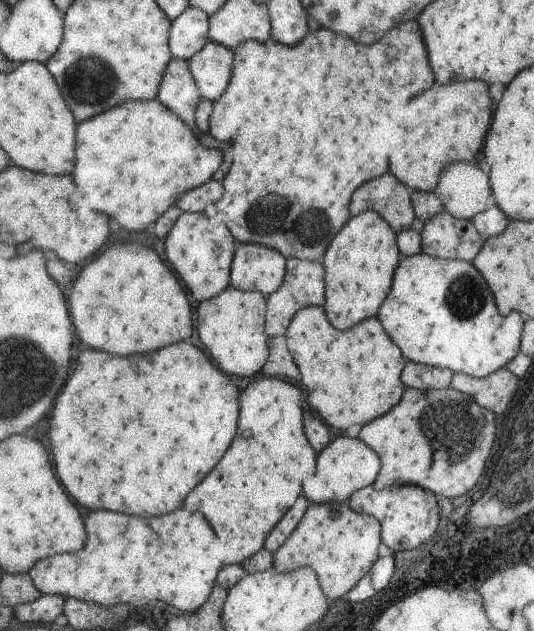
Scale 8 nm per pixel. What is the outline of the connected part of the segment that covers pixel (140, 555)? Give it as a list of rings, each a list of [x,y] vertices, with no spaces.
[[[177,509],[169,515],[151,519],[121,515],[113,511],[91,511],[85,517],[85,527],[89,527],[89,543],[85,543],[81,551],[49,556],[28,571],[33,585],[42,595],[62,595],[66,599],[77,598],[85,602],[101,603],[105,607],[127,603],[137,609],[149,601],[165,601],[179,611],[193,613],[211,597],[212,589],[217,585],[217,574],[225,566],[225,555],[221,555],[223,545],[219,543],[221,535],[217,535],[213,521],[209,521],[205,515],[191,515],[185,509]]]

